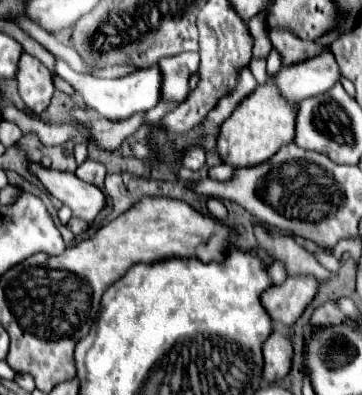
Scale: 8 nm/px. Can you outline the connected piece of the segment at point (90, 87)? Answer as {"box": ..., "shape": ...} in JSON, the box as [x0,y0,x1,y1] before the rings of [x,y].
{"box":[57,60,161,122],"shape":[[[57,60],[57,74],[81,94],[83,102],[89,108],[97,110],[107,120],[115,120],[115,122],[117,120],[127,120],[137,112],[147,112],[149,108],[157,106],[159,100],[161,100],[161,72],[159,72],[157,66],[143,68],[141,72],[129,74],[129,76],[119,78],[119,80],[103,80],[103,78],[93,78],[93,76],[87,76],[87,74],[77,74],[75,70],[69,68],[67,62]]]}

